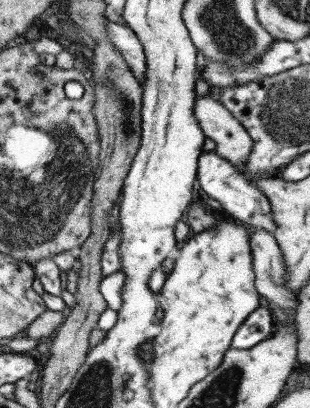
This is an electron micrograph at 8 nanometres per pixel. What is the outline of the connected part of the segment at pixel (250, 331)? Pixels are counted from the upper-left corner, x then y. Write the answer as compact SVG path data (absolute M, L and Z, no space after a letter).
M263 303L241 323L230 344L231 349L246 349L265 340L273 332L276 323L271 310Z

